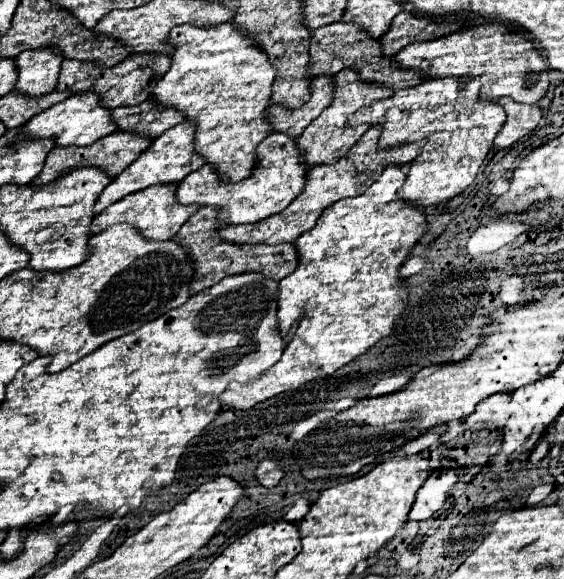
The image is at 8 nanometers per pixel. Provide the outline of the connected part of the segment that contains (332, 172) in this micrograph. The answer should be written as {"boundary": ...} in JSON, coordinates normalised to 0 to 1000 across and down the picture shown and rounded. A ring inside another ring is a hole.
{"boundary":[[[656,219],[638,244],[617,261],[613,271],[606,271],[599,282],[592,285],[560,285],[553,292],[543,295],[543,320],[539,330],[507,358],[507,364],[500,364],[496,371],[479,371],[475,378],[465,378],[457,385],[447,389],[404,389],[390,396],[390,413],[418,420],[418,423],[450,423],[450,420],[472,420],[472,423],[496,423],[496,420],[514,420],[521,416],[532,402],[553,396],[560,389],[560,378],[567,375],[567,368],[596,351],[599,344],[610,340],[631,340],[638,333],[645,333],[656,316],[670,306],[667,295],[660,292],[677,292],[688,288],[691,282],[702,285],[716,285],[727,282],[738,268],[745,268],[752,247],[727,247],[727,250],[709,250],[709,254],[695,254],[695,257],[670,257],[667,244],[674,237],[674,219]]]}

